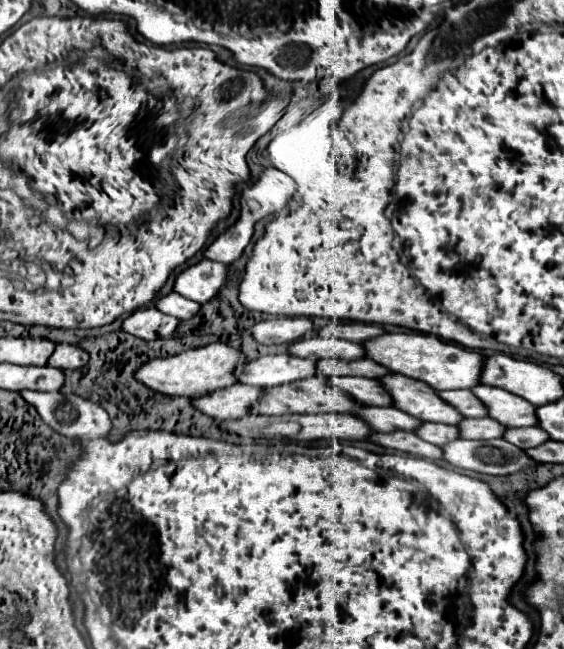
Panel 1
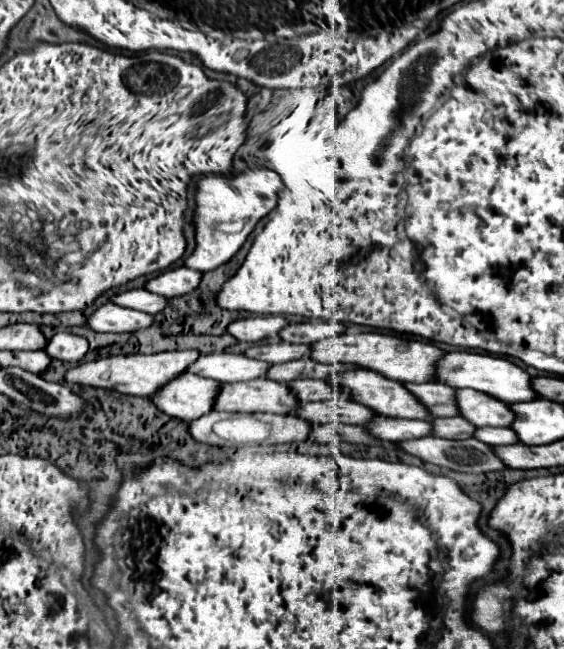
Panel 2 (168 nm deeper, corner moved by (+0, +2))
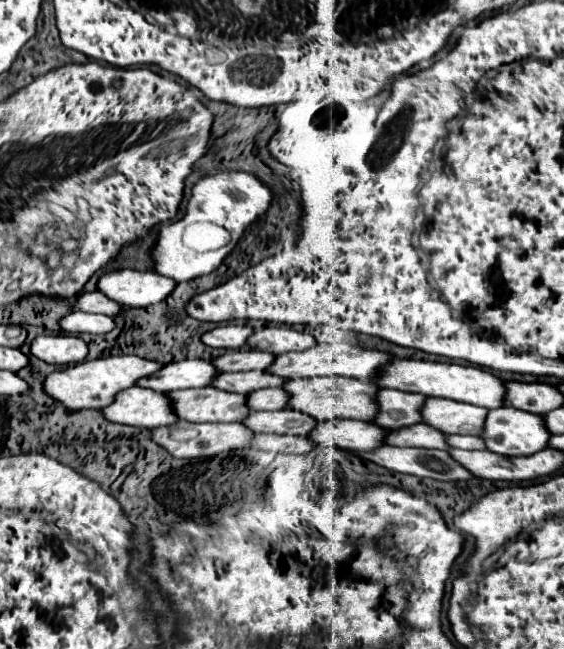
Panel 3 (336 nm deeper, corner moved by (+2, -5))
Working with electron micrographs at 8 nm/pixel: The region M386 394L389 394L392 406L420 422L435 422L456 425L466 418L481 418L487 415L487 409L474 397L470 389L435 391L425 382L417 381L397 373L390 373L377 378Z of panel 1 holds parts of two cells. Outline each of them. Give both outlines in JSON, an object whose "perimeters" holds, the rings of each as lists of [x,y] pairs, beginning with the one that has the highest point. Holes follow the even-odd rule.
{"perimeters":[[[[397,373],[377,378],[386,394],[389,394],[392,406],[420,422],[435,422],[456,425],[464,418],[453,406],[446,405],[438,398],[436,391],[425,382],[417,381]]],[[[457,389],[436,391],[438,398],[444,401],[446,405],[451,405],[458,410],[462,418],[481,418],[487,415],[487,409],[474,397],[470,389]]]]}

